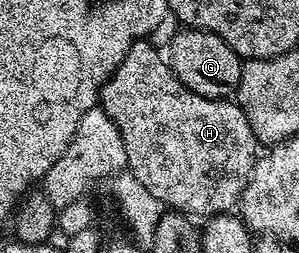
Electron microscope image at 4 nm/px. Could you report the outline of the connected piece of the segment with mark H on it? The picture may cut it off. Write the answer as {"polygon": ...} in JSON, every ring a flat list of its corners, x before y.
{"polygon":[[146,39,135,41,132,48,128,51,128,55,124,55,124,59,120,65,116,67,114,74,102,84,102,92,100,94,100,106,102,110,111,117,112,123,116,125,117,131,120,131,120,138,123,139,124,150,127,156,126,169,128,173,138,179,141,186,143,186,149,194,154,195,167,210,185,213,194,219,199,219,198,217,202,217,201,219,209,219,220,213,229,213,241,202,244,187,248,183,248,179,254,170,254,164,256,164,260,156,260,142,252,131,248,115,242,110,237,100,196,95,196,91,184,87,184,83,180,83,180,79,170,70,169,60,167,60,163,54,161,57,161,55,158,54,157,47,149,45,150,43,151,42]]}

